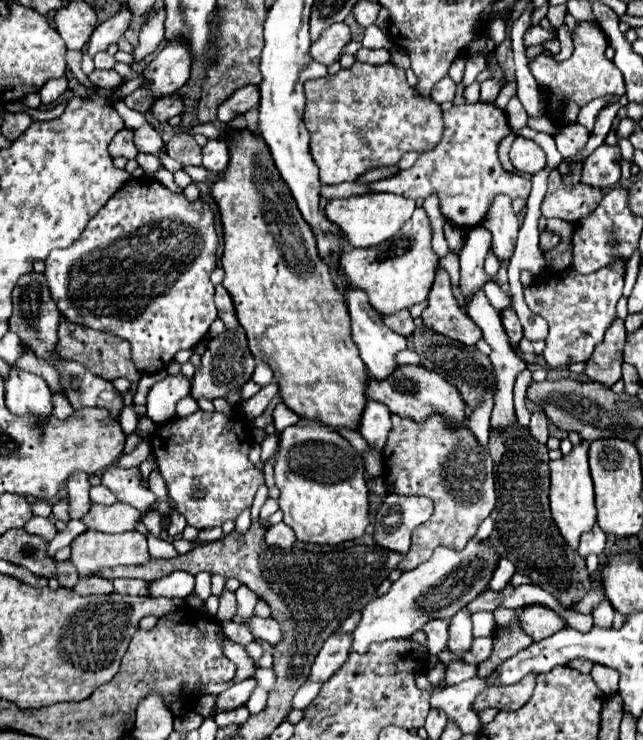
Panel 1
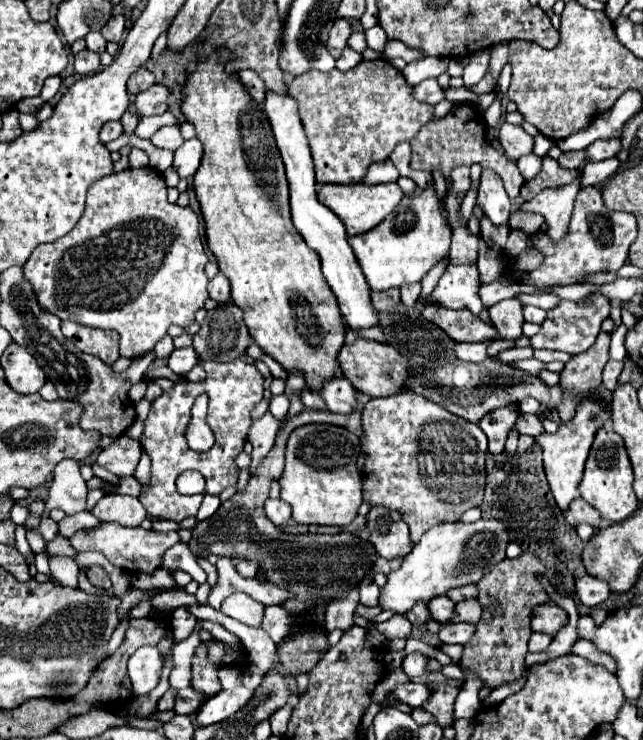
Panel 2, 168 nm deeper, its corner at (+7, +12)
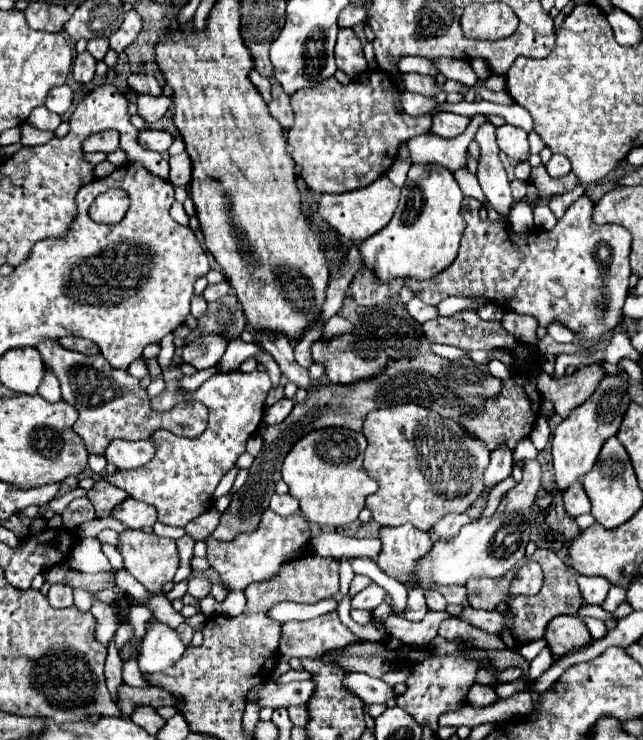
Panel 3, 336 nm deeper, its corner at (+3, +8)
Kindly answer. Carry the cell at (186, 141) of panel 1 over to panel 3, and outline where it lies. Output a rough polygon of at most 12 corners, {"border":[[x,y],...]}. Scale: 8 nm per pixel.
{"border":[[164,130],[138,132],[142,148],[166,152],[174,136]]}

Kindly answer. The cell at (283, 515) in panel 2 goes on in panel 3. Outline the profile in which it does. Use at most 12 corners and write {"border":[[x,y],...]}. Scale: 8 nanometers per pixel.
{"border":[[274,494],[270,508],[280,516],[298,512],[298,500],[290,494]]}

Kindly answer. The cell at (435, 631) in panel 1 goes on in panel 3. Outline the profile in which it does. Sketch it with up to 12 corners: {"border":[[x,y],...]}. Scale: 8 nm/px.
{"border":[[408,588],[406,620],[422,620],[426,600],[422,588]]}

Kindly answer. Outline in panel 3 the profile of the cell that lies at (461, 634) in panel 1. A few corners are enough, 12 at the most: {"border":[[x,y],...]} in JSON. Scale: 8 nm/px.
{"border":[[438,590],[426,592],[426,604],[432,610],[444,610],[446,600]]}

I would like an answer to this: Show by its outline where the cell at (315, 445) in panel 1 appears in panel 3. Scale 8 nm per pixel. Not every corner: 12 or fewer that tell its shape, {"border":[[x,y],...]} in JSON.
{"border":[[314,430],[282,478],[306,520],[344,526],[378,480],[364,434]]}

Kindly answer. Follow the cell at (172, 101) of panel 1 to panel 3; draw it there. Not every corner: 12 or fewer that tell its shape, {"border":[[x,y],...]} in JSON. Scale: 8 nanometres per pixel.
{"border":[[144,96],[136,100],[146,122],[160,120],[170,108],[168,96]]}

